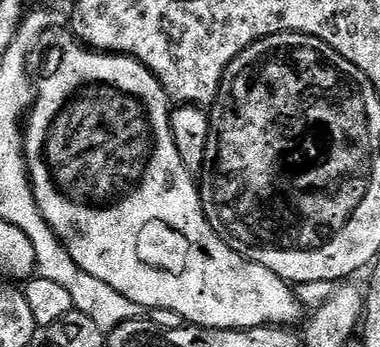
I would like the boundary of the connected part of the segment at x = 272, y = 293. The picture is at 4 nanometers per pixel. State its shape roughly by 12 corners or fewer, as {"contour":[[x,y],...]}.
{"contour":[[52,39],[42,217],[141,309],[248,331],[296,292],[212,228],[146,65]]}

